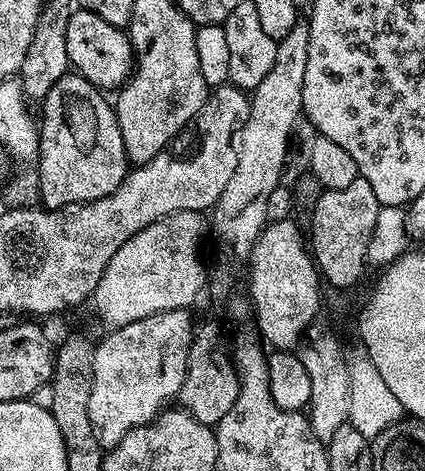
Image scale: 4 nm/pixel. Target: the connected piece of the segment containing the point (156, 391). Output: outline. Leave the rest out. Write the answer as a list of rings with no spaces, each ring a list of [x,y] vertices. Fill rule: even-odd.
[[[188,309],[161,311],[147,316],[145,319],[135,320],[125,327],[110,329],[105,339],[96,343],[94,352],[94,383],[90,392],[90,418],[94,426],[95,436],[102,447],[111,448],[140,426],[146,426],[153,421],[162,410],[170,405],[169,402],[180,395],[183,380],[187,376],[189,367],[189,350],[193,347],[195,321]]]

